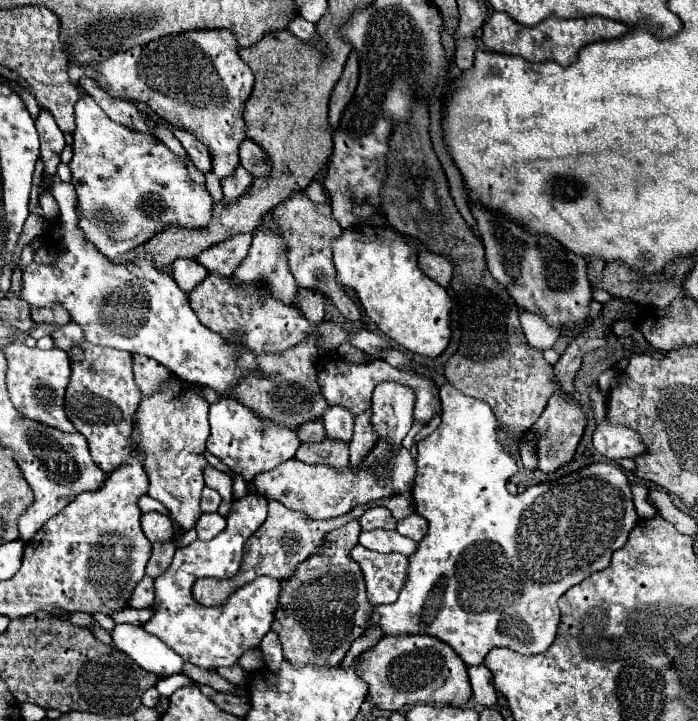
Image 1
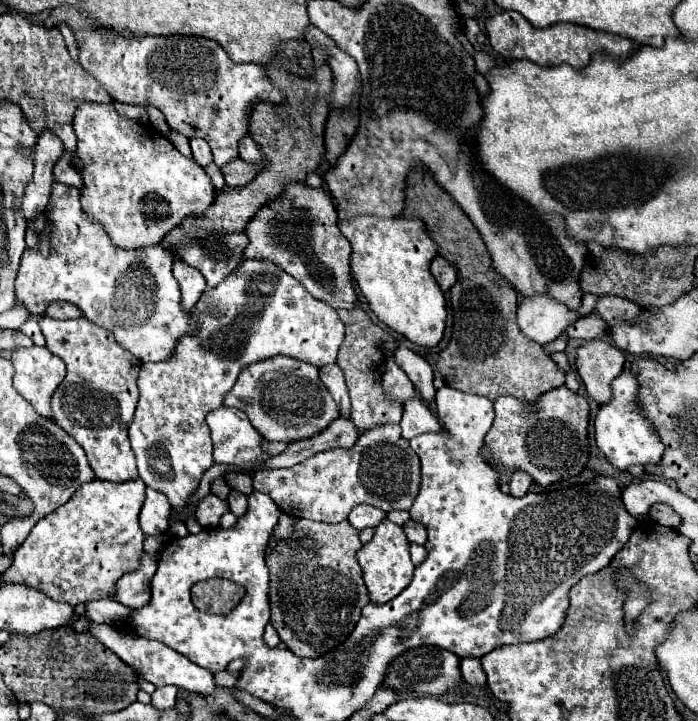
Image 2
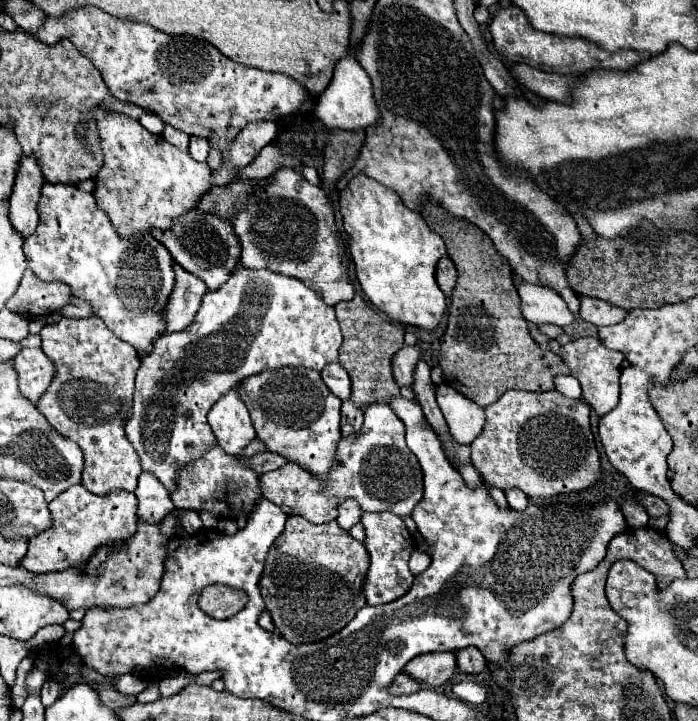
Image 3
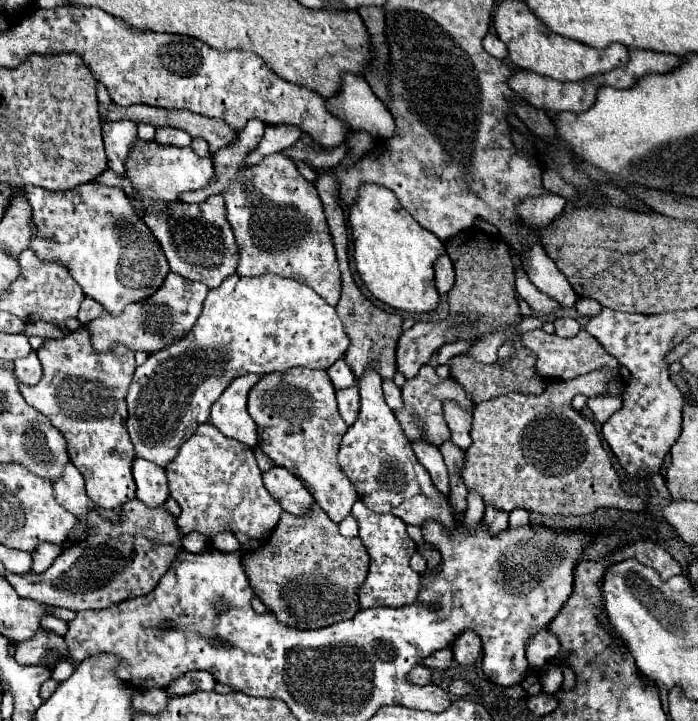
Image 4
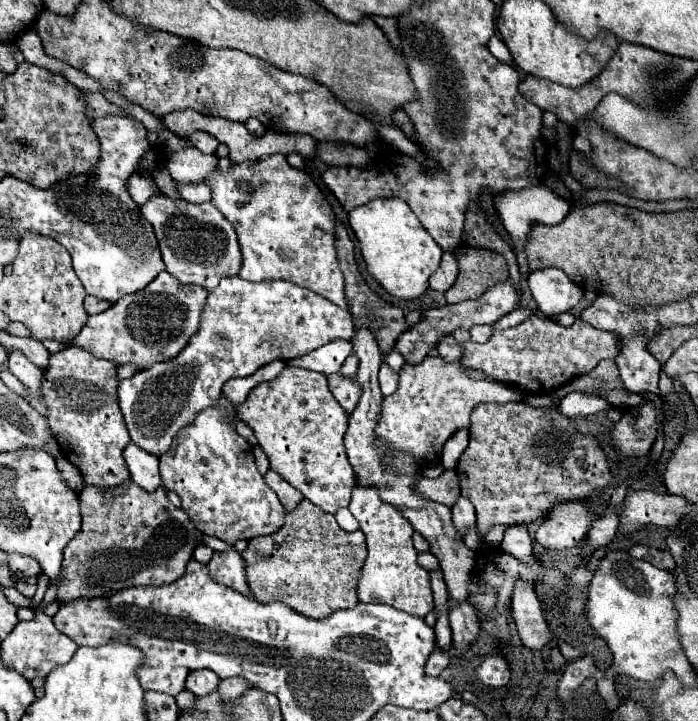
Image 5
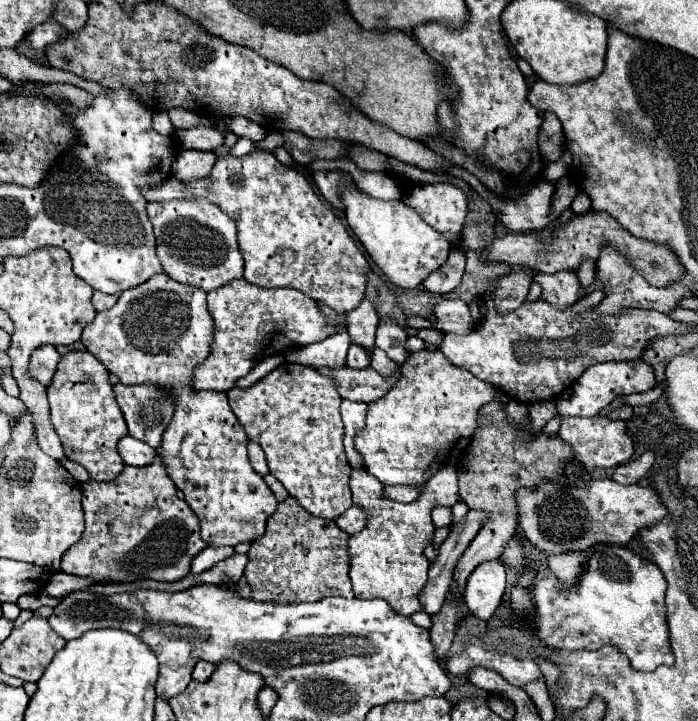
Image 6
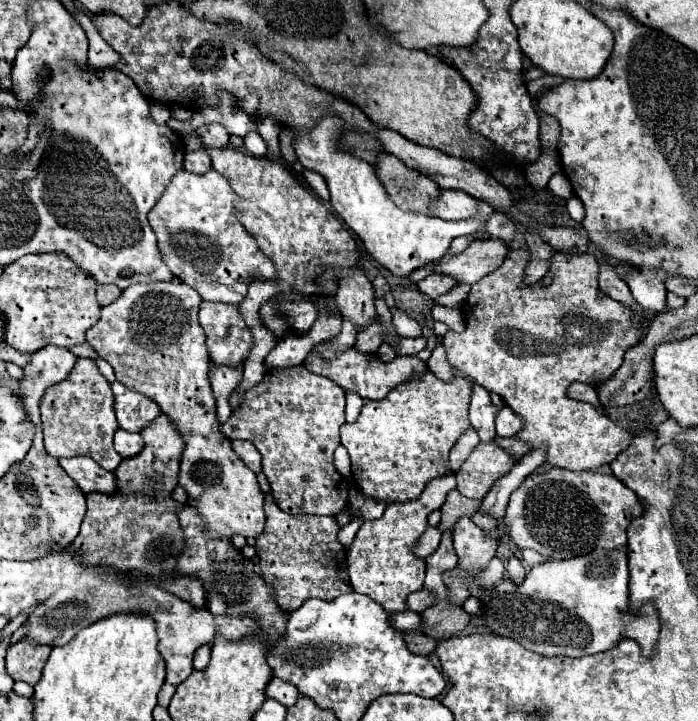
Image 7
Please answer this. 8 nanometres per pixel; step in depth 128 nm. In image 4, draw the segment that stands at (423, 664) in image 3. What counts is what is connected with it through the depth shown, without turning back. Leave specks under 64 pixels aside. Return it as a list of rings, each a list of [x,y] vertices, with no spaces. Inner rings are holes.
[[[446,646],[438,652],[434,652],[432,656],[428,656],[428,660],[424,660],[424,664],[428,664],[428,668],[436,668],[436,670],[444,670],[450,666],[452,660],[452,648]]]

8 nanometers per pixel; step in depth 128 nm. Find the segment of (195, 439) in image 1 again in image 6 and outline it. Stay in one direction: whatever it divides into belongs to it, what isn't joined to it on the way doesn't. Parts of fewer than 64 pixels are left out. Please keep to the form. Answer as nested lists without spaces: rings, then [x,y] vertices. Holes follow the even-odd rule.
[[[234,280],[208,294],[208,310],[214,316],[216,332],[210,344],[210,356],[194,372],[194,384],[196,388],[214,392],[234,388],[236,380],[246,376],[266,356],[266,348],[270,352],[282,352],[286,346],[308,346],[334,334],[334,328],[320,314],[316,300],[292,288],[264,290],[246,280]],[[116,384],[114,394],[128,424],[128,434],[144,440],[152,448],[158,448],[162,442],[162,432],[172,420],[172,400],[168,400],[160,388],[152,388],[148,384]]]

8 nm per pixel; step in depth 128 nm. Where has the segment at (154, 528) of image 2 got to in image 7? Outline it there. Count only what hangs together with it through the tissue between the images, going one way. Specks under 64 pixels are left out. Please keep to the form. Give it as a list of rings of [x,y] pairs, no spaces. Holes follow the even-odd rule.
[[[122,428],[116,430],[116,434],[114,434],[114,448],[116,448],[116,452],[122,458],[136,456],[142,446],[144,446],[144,440],[142,440],[140,434],[132,434],[132,432],[126,432]]]

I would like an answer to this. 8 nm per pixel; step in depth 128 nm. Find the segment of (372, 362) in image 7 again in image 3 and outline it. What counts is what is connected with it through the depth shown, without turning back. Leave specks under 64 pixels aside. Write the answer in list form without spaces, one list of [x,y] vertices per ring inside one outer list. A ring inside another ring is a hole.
[[[350,398],[342,400],[342,436],[358,432],[362,426],[362,408],[358,408]]]

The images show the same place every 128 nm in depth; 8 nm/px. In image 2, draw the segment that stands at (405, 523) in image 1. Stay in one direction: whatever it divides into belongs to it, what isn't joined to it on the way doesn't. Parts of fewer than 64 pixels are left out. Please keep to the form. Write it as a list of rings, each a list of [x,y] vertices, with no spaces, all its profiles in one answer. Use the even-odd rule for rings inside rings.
[[[414,520],[404,524],[404,534],[412,544],[424,544],[426,542],[426,530],[422,524],[416,524]]]

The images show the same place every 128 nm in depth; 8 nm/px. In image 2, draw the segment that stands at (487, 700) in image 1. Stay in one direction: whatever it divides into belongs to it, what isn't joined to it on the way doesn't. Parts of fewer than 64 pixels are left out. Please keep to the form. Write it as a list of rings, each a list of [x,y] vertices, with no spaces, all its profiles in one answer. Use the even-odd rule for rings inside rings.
[[[462,658],[460,670],[462,670],[462,678],[470,686],[482,686],[486,682],[486,674],[482,670],[480,658]]]

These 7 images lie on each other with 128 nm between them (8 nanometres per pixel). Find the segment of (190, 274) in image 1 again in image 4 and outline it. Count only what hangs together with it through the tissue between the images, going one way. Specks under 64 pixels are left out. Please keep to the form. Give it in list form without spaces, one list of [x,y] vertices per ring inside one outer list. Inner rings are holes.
[[[168,272],[164,284],[156,290],[154,296],[142,302],[128,304],[118,316],[112,316],[110,312],[106,312],[104,316],[88,322],[92,348],[96,352],[110,352],[114,346],[120,344],[132,352],[138,352],[138,350],[146,354],[160,352],[170,344],[174,344],[176,340],[184,338],[192,330],[194,322],[202,312],[202,302],[206,294],[208,294],[208,288],[202,282],[188,282],[182,276]],[[152,320],[158,320],[158,322],[152,322]],[[162,320],[168,320],[168,322],[162,322]]]

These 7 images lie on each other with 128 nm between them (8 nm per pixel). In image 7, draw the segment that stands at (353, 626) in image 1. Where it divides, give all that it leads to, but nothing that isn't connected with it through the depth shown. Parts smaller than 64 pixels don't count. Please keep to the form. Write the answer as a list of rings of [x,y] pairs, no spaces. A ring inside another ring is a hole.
[[[268,494],[264,498],[264,510],[266,528],[256,538],[258,568],[260,576],[266,576],[266,582],[274,586],[276,602],[284,612],[294,612],[310,598],[332,600],[344,592],[352,592],[346,554],[338,542],[340,526],[332,516],[286,514]]]

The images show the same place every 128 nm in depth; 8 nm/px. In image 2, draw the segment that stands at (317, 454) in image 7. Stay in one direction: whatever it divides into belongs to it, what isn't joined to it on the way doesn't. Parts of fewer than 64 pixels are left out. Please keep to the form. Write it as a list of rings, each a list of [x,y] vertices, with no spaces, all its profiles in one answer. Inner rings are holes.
[[[276,356],[244,368],[232,392],[226,396],[224,406],[234,406],[246,412],[252,426],[266,440],[286,444],[320,434],[340,416],[336,402],[318,376],[318,368],[312,368],[312,364],[300,364],[298,360],[288,360],[288,356]],[[354,506],[350,510],[350,514],[348,514],[348,522],[356,530],[362,530],[362,528],[368,528],[368,526],[376,526],[384,518],[386,518],[386,514],[382,514],[380,510],[372,508],[372,506]]]

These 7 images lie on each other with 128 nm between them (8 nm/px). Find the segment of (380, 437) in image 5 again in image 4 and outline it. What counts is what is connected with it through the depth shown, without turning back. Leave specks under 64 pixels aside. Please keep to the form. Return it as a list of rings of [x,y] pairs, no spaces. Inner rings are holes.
[[[426,364],[420,368],[420,372],[414,376],[414,378],[408,378],[402,386],[402,400],[404,400],[404,408],[400,410],[394,410],[394,416],[396,420],[400,422],[402,426],[402,432],[406,434],[406,438],[410,442],[416,442],[416,440],[424,440],[428,444],[434,444],[434,446],[442,446],[450,434],[448,434],[448,424],[444,420],[444,402],[446,400],[452,400],[456,402],[460,408],[472,412],[476,408],[476,404],[472,402],[472,396],[460,388],[460,384],[452,378],[452,376],[438,376],[436,374],[436,368]]]

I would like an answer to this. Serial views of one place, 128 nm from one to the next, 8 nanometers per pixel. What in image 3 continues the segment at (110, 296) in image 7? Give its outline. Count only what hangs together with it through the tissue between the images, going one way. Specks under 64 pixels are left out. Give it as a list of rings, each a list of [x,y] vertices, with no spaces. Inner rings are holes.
[[[72,298],[70,304],[64,306],[64,310],[60,310],[60,314],[66,318],[88,318],[92,316],[92,306],[82,298]]]

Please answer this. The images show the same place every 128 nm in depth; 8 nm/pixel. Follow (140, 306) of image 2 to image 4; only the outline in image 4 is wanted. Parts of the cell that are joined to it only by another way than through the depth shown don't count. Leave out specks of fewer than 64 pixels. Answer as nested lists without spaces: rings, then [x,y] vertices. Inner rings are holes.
[[[96,182],[80,184],[64,192],[50,192],[38,186],[24,186],[10,188],[10,198],[14,196],[24,196],[30,202],[32,222],[40,232],[40,236],[34,240],[34,248],[40,252],[40,258],[64,262],[72,278],[82,286],[84,294],[100,302],[108,312],[118,314],[126,304],[148,298],[164,282],[164,276],[170,270],[166,256],[150,228],[134,212],[132,202],[128,200],[122,188],[110,188]]]

